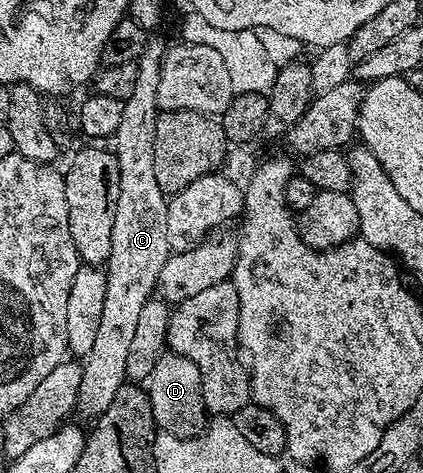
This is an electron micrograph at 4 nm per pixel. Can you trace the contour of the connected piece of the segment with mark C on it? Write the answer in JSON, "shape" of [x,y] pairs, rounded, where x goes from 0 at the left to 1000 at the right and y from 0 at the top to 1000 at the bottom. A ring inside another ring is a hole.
{"shape":[[[378,74],[352,80],[329,129],[322,131],[322,165],[307,201],[293,211],[279,277],[260,292],[262,313],[279,336],[279,429],[270,438],[270,488],[260,505],[260,539],[251,554],[251,624],[241,641],[241,674],[232,674],[232,708],[222,717],[222,734],[213,734],[194,755],[189,816],[180,829],[180,865],[199,871],[210,886],[236,882],[241,869],[251,869],[251,860],[260,860],[270,846],[270,827],[279,827],[279,818],[296,812],[298,751],[307,744],[307,723],[326,683],[326,664],[371,617],[369,592],[402,539],[392,505],[392,446],[400,419],[383,404],[383,395],[374,395],[374,378],[364,372],[364,268],[374,245],[374,167],[397,95],[369,76]]]}

